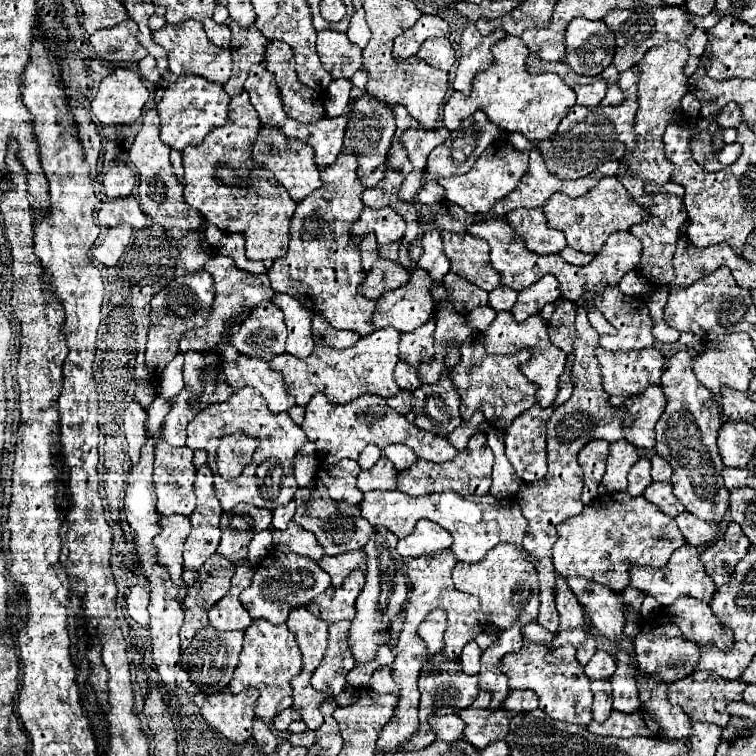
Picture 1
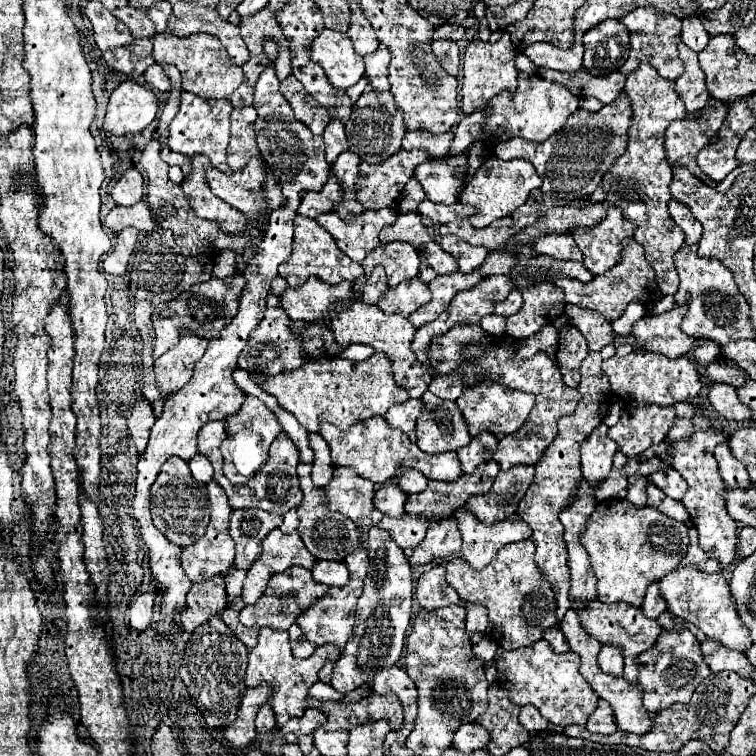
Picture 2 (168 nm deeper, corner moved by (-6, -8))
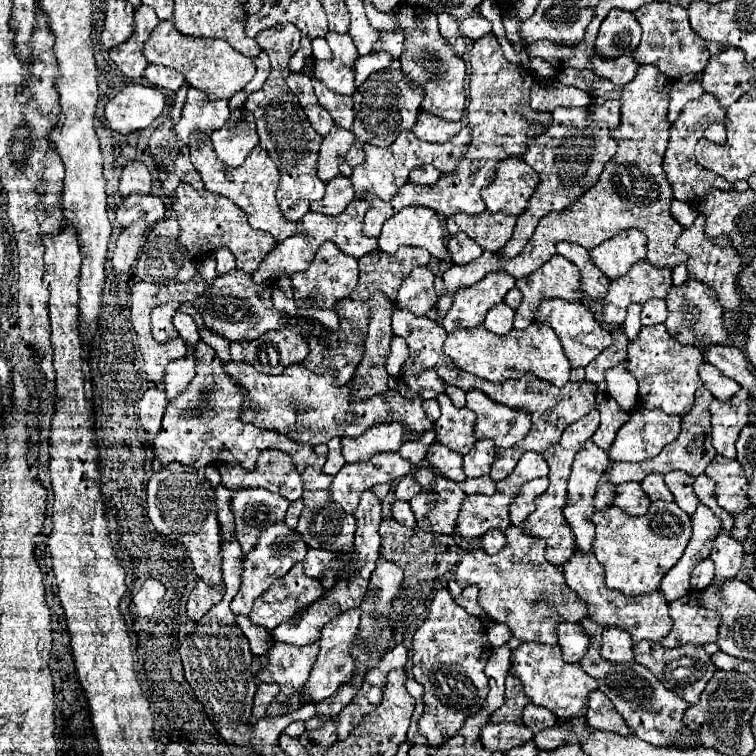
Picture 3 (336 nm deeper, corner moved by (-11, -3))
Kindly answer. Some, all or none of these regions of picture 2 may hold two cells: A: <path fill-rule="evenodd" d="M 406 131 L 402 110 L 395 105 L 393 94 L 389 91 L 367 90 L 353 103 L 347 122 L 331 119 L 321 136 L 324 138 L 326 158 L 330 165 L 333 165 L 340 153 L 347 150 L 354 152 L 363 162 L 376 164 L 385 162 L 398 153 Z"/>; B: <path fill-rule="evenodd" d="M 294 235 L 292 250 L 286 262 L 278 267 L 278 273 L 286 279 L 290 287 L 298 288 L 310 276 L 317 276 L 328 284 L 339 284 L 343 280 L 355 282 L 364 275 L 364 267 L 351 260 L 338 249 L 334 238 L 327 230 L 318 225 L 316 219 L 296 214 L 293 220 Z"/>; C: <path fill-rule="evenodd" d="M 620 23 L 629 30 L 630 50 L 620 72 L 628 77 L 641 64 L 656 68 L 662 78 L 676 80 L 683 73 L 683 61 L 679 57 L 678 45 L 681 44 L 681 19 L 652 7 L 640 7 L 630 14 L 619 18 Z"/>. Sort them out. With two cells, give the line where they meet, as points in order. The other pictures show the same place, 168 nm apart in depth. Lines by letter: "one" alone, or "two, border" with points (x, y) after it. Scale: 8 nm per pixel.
A: two, border (345, 122), (344, 132), (348, 149)
B: one
C: one

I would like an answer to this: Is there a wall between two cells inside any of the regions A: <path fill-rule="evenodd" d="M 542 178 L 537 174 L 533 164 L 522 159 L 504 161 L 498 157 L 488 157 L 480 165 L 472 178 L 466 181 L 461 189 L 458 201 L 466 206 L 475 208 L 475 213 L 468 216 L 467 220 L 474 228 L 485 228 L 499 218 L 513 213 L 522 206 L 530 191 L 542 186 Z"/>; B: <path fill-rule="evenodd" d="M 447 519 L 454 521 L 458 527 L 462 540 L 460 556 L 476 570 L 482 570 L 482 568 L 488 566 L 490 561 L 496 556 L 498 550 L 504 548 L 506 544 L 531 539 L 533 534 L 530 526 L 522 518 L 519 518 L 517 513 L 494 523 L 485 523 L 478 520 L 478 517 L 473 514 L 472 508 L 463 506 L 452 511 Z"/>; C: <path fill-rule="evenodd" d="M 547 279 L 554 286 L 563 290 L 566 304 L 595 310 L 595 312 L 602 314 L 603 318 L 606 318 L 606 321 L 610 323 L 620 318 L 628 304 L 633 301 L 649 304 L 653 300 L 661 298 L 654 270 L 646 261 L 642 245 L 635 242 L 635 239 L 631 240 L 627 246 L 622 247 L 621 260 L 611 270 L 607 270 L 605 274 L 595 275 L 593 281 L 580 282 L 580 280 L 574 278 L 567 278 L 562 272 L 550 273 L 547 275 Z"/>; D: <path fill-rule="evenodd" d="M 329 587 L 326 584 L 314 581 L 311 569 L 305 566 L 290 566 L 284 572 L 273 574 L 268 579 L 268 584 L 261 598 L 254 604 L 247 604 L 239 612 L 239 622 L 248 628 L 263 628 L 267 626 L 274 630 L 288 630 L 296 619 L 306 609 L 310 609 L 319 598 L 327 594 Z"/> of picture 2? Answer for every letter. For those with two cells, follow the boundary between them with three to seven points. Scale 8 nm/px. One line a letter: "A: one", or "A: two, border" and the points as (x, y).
A: one
B: one
C: one
D: one

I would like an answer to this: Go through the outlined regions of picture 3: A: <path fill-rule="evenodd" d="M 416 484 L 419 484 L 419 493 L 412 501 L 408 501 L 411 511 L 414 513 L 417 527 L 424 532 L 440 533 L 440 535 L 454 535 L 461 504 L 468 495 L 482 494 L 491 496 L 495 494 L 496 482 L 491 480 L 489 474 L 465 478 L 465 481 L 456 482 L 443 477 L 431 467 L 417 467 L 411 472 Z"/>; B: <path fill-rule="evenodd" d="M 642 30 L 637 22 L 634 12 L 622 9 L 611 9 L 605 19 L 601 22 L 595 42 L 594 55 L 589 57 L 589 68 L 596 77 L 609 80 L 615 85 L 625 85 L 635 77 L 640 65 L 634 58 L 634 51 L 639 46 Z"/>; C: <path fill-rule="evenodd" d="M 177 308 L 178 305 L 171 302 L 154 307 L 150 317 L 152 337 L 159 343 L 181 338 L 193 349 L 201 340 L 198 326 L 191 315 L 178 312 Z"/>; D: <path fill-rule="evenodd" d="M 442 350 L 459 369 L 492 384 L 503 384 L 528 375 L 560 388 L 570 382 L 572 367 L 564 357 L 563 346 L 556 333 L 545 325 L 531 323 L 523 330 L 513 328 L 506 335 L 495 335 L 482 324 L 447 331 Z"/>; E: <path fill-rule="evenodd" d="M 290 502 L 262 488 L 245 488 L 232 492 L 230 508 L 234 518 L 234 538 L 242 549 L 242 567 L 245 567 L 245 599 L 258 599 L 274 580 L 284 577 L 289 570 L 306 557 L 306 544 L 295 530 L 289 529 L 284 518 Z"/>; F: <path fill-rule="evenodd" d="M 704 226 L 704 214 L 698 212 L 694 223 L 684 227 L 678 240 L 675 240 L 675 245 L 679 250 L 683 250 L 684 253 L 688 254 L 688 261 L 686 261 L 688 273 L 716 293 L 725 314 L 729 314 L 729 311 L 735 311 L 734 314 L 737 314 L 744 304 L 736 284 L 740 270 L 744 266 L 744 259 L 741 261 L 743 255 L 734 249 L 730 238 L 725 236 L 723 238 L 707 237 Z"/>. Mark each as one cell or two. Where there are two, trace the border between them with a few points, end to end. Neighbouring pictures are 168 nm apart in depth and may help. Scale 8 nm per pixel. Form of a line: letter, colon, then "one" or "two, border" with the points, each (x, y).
A: one
B: two, border (595, 52), (609, 57), (614, 57), (622, 52), (633, 52)
C: two, border (177, 311), (171, 317), (171, 322), (177, 331), (178, 337)
D: one
E: two, border (283, 520), (274, 522), (265, 528), (257, 537), (250, 550), (243, 554)
F: one

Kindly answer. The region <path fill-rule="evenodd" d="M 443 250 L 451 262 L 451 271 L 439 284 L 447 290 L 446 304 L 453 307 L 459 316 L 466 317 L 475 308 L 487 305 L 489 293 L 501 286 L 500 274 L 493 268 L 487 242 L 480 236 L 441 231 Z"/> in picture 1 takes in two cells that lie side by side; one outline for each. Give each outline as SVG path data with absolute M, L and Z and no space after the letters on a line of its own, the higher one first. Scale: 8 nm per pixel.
M441 231L443 250L451 262L451 271L457 276L472 282L481 290L490 293L497 286L501 286L500 274L493 268L491 257L489 257L489 247L487 242L480 236L464 233L452 233Z
M452 271L442 279L439 286L447 290L446 304L452 306L459 316L466 317L475 308L488 303L489 293L486 290L472 285L472 282L457 276Z

